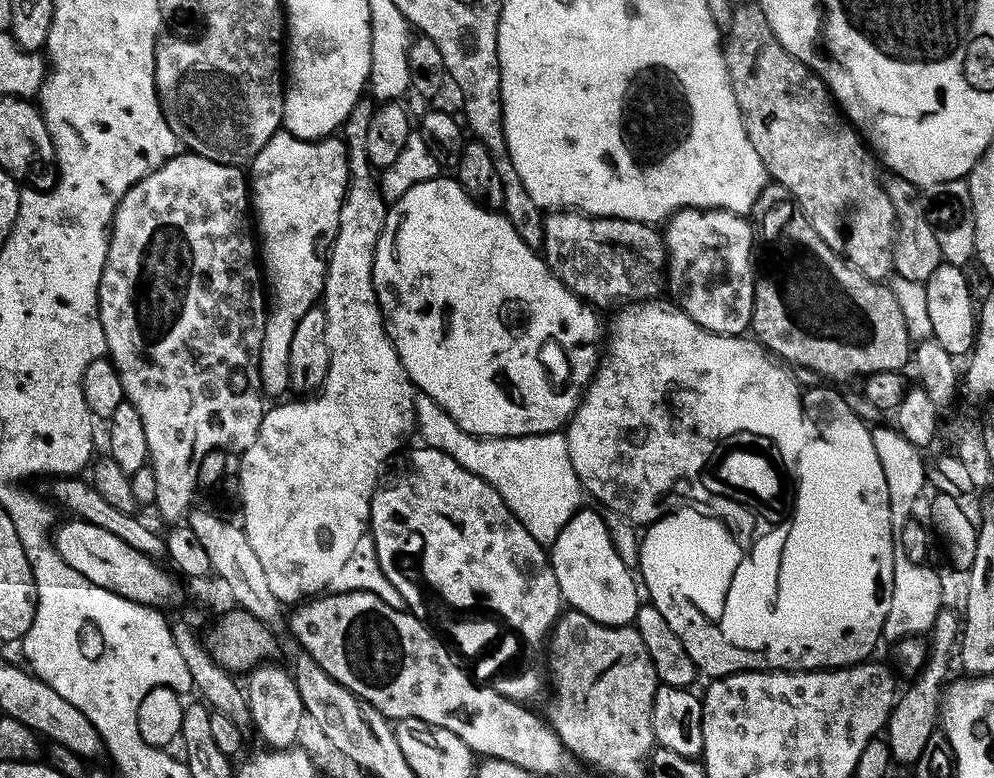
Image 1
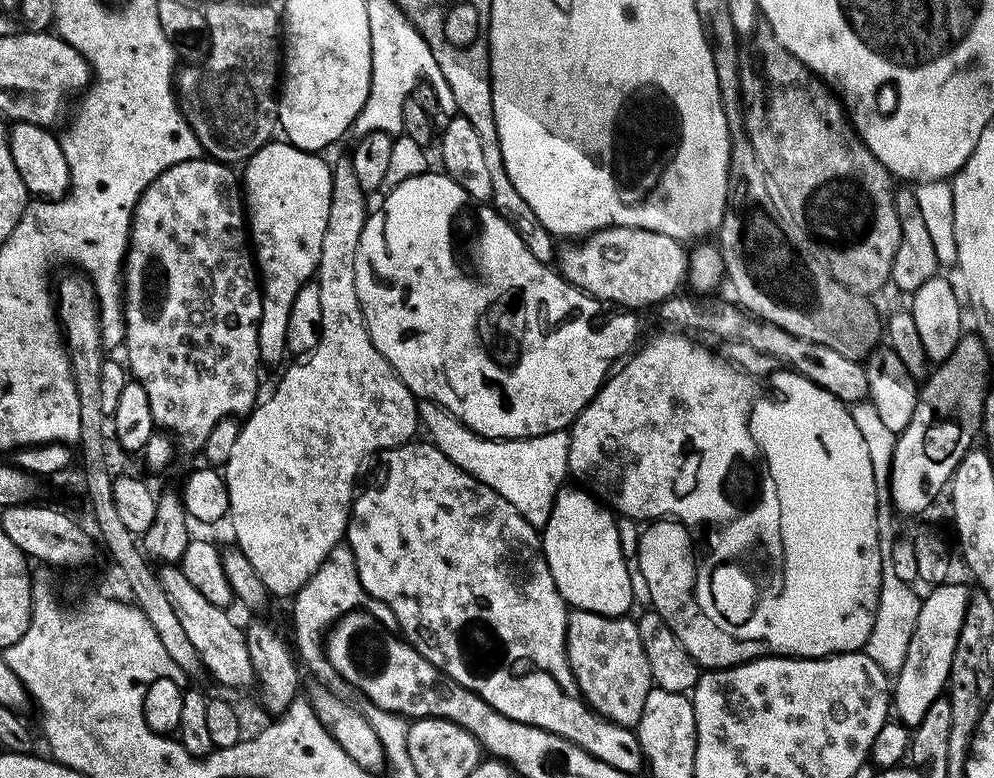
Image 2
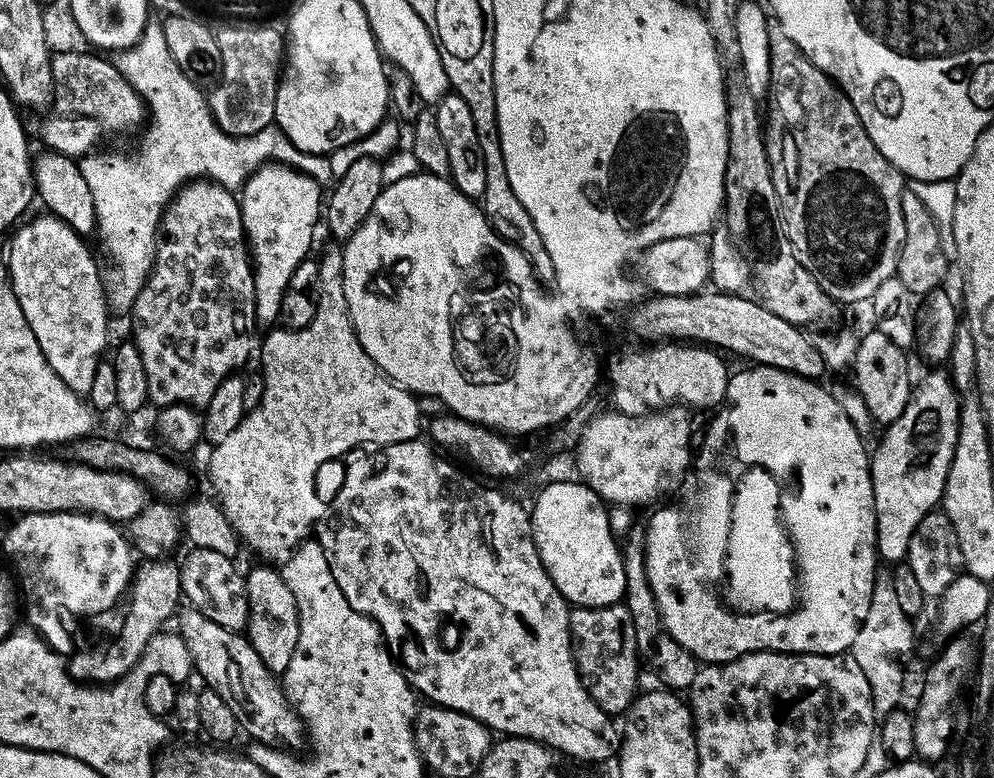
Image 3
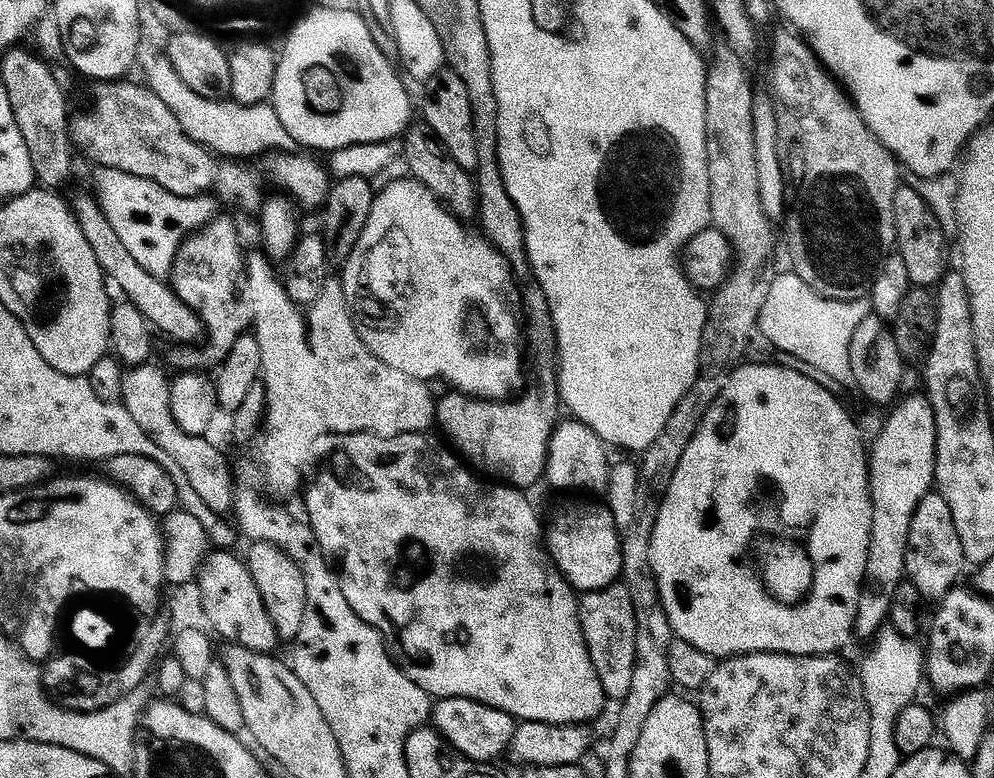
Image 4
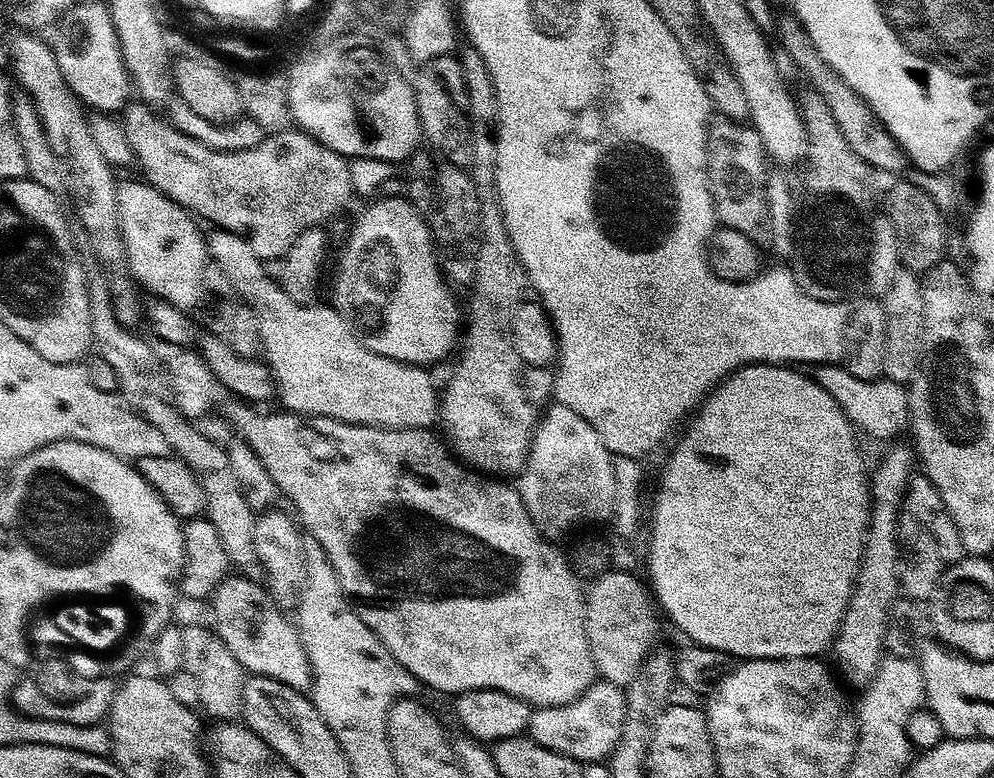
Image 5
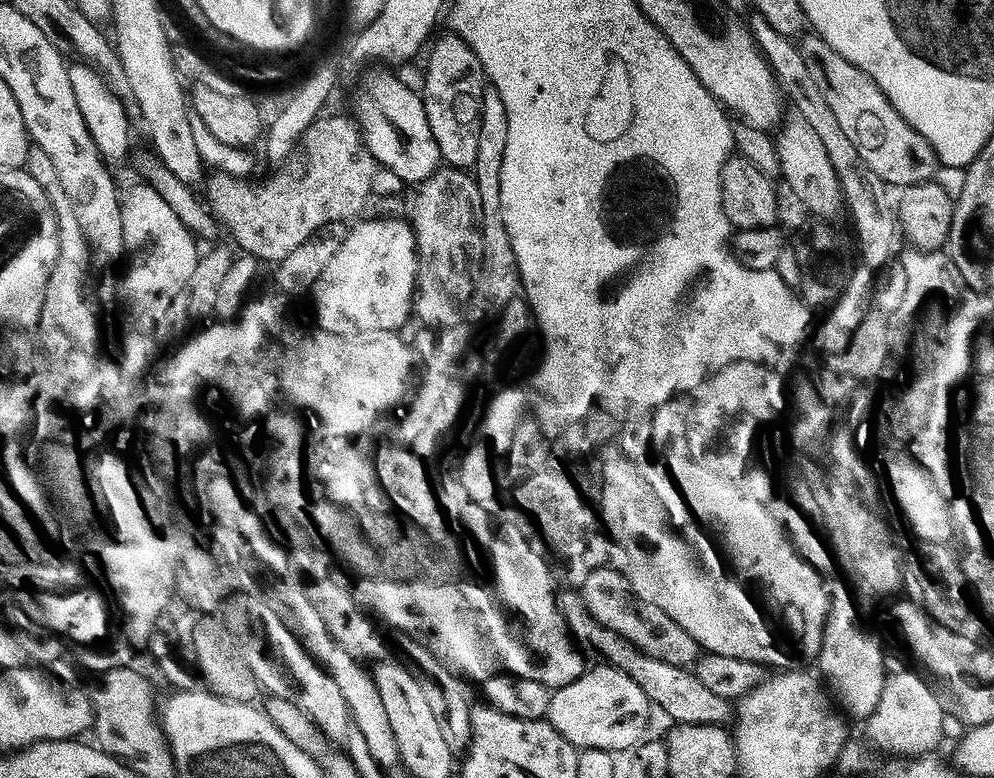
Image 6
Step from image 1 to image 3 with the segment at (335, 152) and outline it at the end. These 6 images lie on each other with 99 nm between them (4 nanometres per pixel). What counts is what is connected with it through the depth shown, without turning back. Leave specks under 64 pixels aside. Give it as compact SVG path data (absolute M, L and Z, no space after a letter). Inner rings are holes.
M275 162L263 164L242 186L242 195L239 197L240 213L244 219L244 234L250 245L250 255L256 273L256 318L261 325L272 326L281 319L286 286L290 286L294 270L298 270L302 261L309 259L311 252L308 251L311 250L312 239L316 236L316 223L319 220L321 223L322 220L320 195L321 186L314 182L314 178L296 168L289 168L287 164Z

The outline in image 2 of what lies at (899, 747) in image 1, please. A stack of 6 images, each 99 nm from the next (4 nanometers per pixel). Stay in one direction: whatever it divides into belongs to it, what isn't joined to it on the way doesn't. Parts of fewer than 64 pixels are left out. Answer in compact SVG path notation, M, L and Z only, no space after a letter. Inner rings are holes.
M940 583L935 585L929 592L932 593L928 597L925 595L920 601L918 622L914 626L910 644L906 647L905 661L902 662L899 672L895 673L894 687L890 692L895 719L907 725L909 729L916 728L918 722L922 722L926 710L930 710L930 706L934 706L934 702L945 695L948 679L950 678L950 666L954 658L954 646L958 642L958 634L962 630L962 618L966 618L970 588L968 584Z

